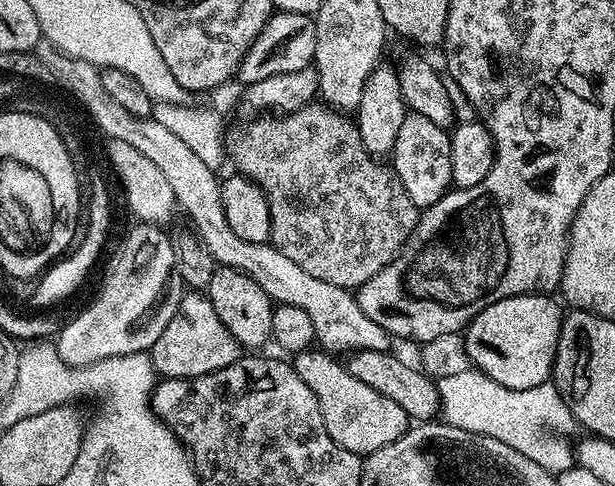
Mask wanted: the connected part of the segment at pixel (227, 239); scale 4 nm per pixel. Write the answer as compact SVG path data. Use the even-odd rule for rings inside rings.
M56 53L51 58L51 68L60 71L63 79L79 92L87 104L87 118L93 119L105 131L108 139L126 141L128 145L134 145L134 149L146 153L146 157L150 157L150 161L154 161L154 165L162 169L166 181L170 181L170 189L174 189L179 210L185 211L192 218L191 226L219 266L233 267L246 273L251 279L258 281L258 285L262 285L266 294L279 304L298 307L310 313L310 321L314 321L319 346L329 352L339 352L339 347L348 347L347 349L352 351L389 350L388 331L382 329L382 325L370 321L370 317L366 317L366 313L358 309L358 301L349 288L330 285L330 281L318 281L318 277L310 277L306 269L294 265L294 261L290 261L290 257L286 257L286 253L272 246L271 242L251 243L236 236L230 229L226 213L222 209L221 180L217 172L211 171L206 161L202 161L202 157L198 157L194 149L190 149L190 145L182 141L182 137L174 137L174 133L170 133L170 129L166 129L166 125L162 125L157 119L133 115L113 101L106 93L101 72L92 64L83 63L81 59L71 59L63 53Z

